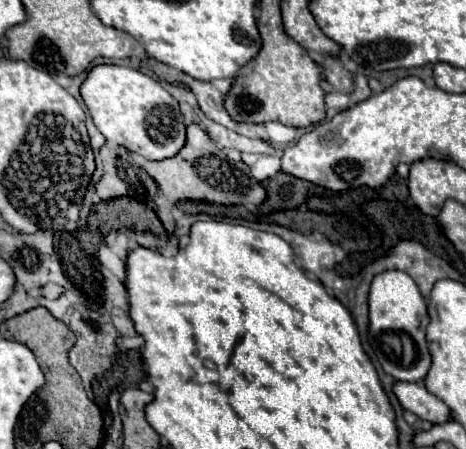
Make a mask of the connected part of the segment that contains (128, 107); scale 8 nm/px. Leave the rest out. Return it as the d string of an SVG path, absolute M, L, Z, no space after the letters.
M113 64L93 66L87 72L85 82L81 84L81 98L89 108L93 124L107 138L107 144L125 146L147 160L165 160L169 156L175 156L181 150L181 144L185 144L185 120L183 114L179 112L177 100L157 80L153 80L151 76L139 70L133 70L129 66L113 66Z

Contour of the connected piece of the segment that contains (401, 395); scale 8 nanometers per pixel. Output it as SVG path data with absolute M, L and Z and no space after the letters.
M395 382L393 392L403 410L417 414L421 420L429 420L431 424L449 420L449 408L439 398L429 394L425 386L417 382Z

